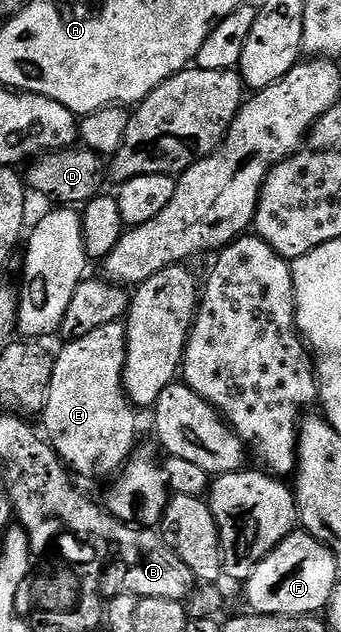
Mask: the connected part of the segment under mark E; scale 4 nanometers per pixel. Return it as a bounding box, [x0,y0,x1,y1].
[41,322,137,480]

